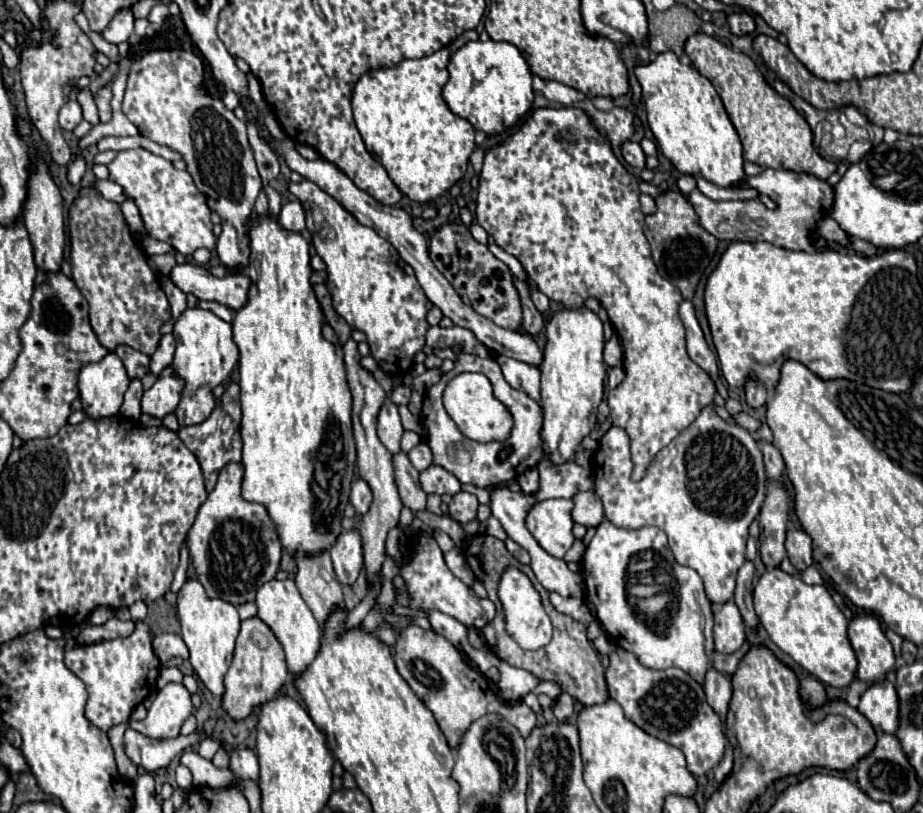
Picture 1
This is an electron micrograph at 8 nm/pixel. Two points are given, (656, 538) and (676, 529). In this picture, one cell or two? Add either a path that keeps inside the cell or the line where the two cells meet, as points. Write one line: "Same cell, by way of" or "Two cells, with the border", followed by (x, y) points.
Two cells, with the border (606, 519), (623, 529), (637, 530), (646, 526), (660, 527), (668, 535), (668, 544), (677, 563), (694, 569), (701, 578)

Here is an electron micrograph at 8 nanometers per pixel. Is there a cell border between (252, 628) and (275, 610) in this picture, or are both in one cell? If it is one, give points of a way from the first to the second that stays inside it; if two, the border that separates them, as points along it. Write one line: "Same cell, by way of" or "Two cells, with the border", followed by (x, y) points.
Two cells, with the border (257, 617), (269, 626), (269, 629), (273, 631), (279, 643), (283, 646), (286, 655), (286, 666), (291, 679)

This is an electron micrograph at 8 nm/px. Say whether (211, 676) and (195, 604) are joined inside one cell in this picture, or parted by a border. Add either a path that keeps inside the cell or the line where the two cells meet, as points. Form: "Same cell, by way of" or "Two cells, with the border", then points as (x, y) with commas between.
Same cell, by way of (206, 640)

